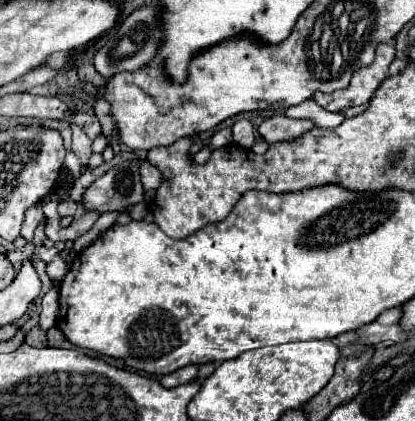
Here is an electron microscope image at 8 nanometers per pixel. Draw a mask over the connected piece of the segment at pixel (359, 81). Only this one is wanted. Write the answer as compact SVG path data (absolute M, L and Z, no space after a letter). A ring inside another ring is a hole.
M380 43L376 47L374 63L356 71L346 89L340 89L340 91L334 91L334 93L316 91L314 101L328 111L340 111L344 107L368 103L372 99L376 87L388 77L388 67L394 61L394 57L396 57L396 47Z

